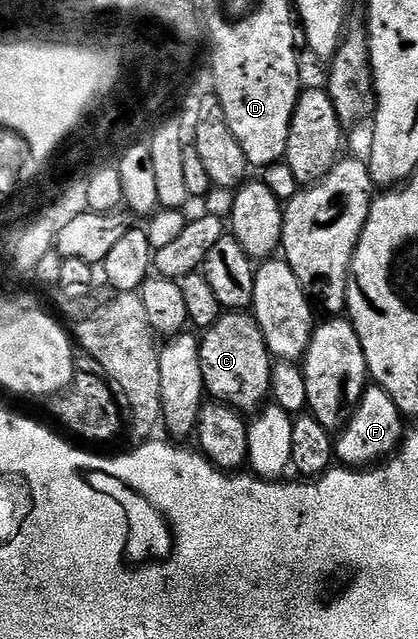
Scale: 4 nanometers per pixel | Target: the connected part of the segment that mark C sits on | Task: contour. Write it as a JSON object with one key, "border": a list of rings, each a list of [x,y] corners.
{"border":[[[248,312],[221,313],[217,322],[203,331],[199,341],[205,391],[215,401],[236,411],[259,411],[269,401],[272,393],[274,359],[268,352],[262,328],[258,328],[255,317]]]}

